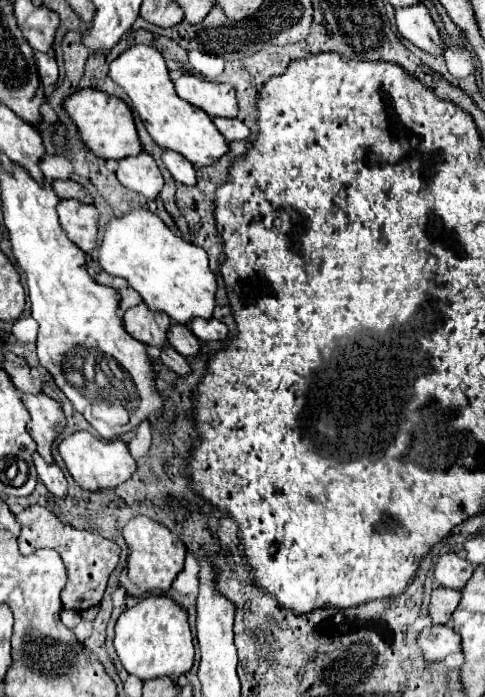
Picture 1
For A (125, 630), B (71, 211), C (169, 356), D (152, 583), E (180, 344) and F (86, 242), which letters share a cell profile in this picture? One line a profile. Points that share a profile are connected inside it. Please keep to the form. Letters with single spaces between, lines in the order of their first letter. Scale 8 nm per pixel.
A
B F
C
D
E

